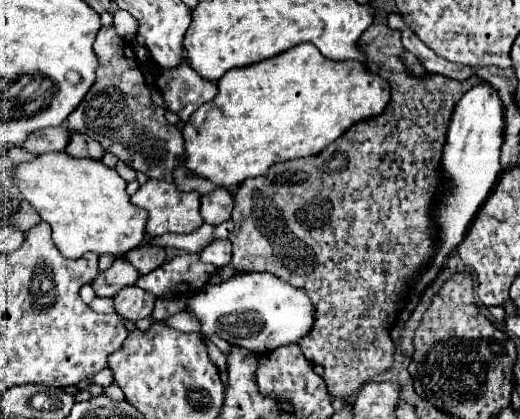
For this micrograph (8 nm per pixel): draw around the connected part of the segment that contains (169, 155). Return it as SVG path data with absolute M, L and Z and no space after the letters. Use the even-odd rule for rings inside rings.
M102 27L92 47L98 57L96 81L76 111L68 115L68 129L100 141L134 171L172 183L172 171L184 159L184 139L180 129L166 121L164 109L154 105L134 49L118 37L114 27Z

